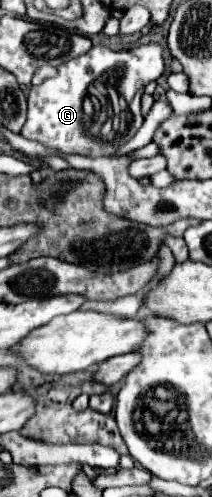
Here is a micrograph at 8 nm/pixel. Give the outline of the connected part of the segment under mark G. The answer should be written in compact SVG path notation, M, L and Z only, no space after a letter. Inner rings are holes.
M146 44L136 46L125 51L114 51L106 46L94 46L90 52L68 60L58 68L58 76L44 80L38 86L30 88L28 94L28 120L22 128L22 136L44 144L50 150L56 150L60 154L82 154L88 158L98 156L114 156L120 146L124 146L142 126L142 114L140 114L140 98L144 94L144 86L164 74L166 62L162 56L160 44ZM114 92L122 92L126 104L120 106L120 100L114 100Z

